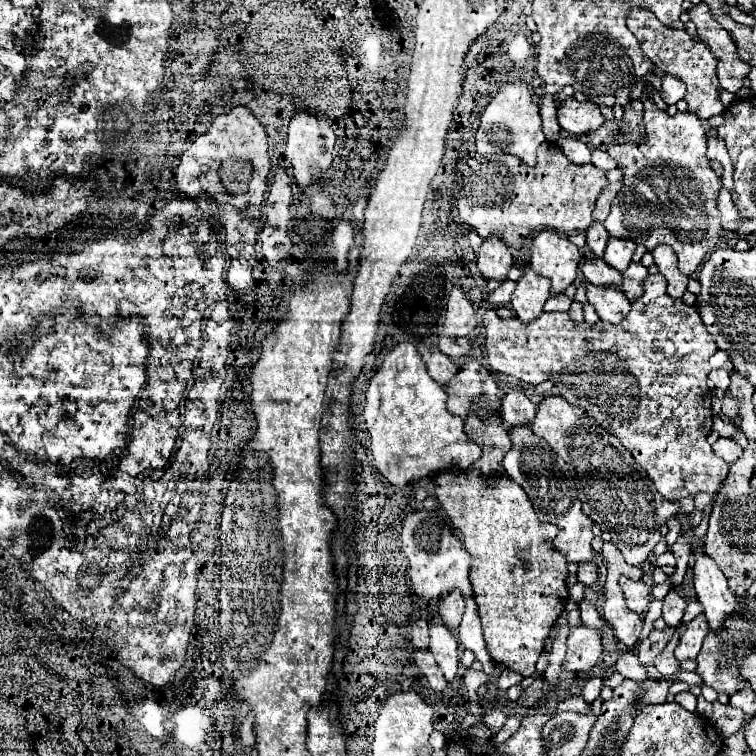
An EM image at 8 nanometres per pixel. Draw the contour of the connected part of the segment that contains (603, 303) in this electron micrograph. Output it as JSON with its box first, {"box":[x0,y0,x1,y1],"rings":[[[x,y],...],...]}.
{"box":[586,284,630,324],"rings":[[[592,284],[586,286],[588,302],[594,306],[600,320],[618,324],[630,312],[630,300],[624,296],[622,290],[616,288],[596,288]]]}

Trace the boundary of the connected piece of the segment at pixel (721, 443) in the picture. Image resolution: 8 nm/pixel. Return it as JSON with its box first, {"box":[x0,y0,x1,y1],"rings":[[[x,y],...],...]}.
{"box":[714,438,742,464],"rings":[[[718,438],[714,444],[714,454],[720,456],[722,460],[726,460],[728,464],[736,462],[740,456],[742,456],[742,448],[732,440],[732,438]]]}

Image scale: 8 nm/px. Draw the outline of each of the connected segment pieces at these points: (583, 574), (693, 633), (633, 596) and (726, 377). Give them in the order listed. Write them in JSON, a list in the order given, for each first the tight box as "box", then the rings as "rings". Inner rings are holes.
[{"box":[578,562,598,586],"rings":[[[584,562],[578,564],[578,582],[586,584],[586,586],[594,586],[598,580],[598,568],[592,562]]]},{"box":[674,614,710,660],"rings":[[[704,614],[696,616],[690,624],[686,624],[686,628],[684,628],[682,636],[680,636],[680,642],[678,642],[676,650],[674,650],[674,656],[678,660],[696,660],[708,630],[710,630],[710,626],[706,622],[706,616]]]},{"box":[620,578,650,614],"rings":[[[620,578],[620,588],[624,592],[626,604],[630,610],[634,610],[636,614],[646,612],[648,604],[650,604],[650,588],[640,580],[640,582],[632,582],[628,578]]]},{"box":[708,368,730,390],"rings":[[[724,368],[712,370],[708,378],[712,380],[714,388],[718,388],[718,390],[728,390],[728,384],[730,384],[730,372],[728,372],[728,370],[724,370]]]}]

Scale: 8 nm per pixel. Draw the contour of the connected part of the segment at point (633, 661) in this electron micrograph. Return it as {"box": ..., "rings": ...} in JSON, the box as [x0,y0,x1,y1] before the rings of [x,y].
{"box":[616,654,648,684],"rings":[[[622,654],[618,660],[616,660],[616,672],[620,672],[624,678],[630,678],[638,684],[644,684],[648,680],[648,674],[644,670],[644,666],[638,662],[638,656],[636,654]]]}

